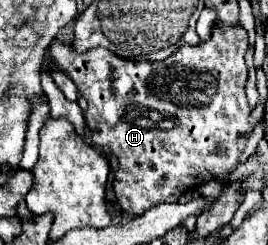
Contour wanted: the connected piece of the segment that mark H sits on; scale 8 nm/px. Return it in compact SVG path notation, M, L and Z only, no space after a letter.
M215 20L212 24L211 37L208 42L200 42L196 46L192 44L182 44L178 48L178 52L174 52L172 56L168 56L166 60L162 62L136 62L136 60L128 60L128 58L122 58L122 56L116 56L112 52L108 52L106 48L92 48L88 52L82 52L78 54L72 46L64 46L58 38L52 40L52 44L48 46L48 56L50 56L50 62L54 68L58 68L60 72L64 72L68 78L72 78L72 82L78 86L78 92L86 98L88 102L88 108L84 112L86 116L86 124L90 128L90 144L102 152L112 152L118 160L118 170L116 170L116 176L114 176L114 192L116 192L116 204L130 216L140 216L144 214L148 208L160 204L160 202L178 202L178 198L196 186L196 180L198 184L204 184L204 182L210 182L210 180L216 180L220 178L224 172L230 172L238 166L238 158L240 154L244 152L246 148L246 142L248 142L248 130L250 130L250 114L252 114L252 108L248 104L248 98L246 98L246 80L248 80L248 68L246 68L246 62L244 62L244 52L248 48L248 34L242 26L230 26L229 24L222 24L219 20Z

